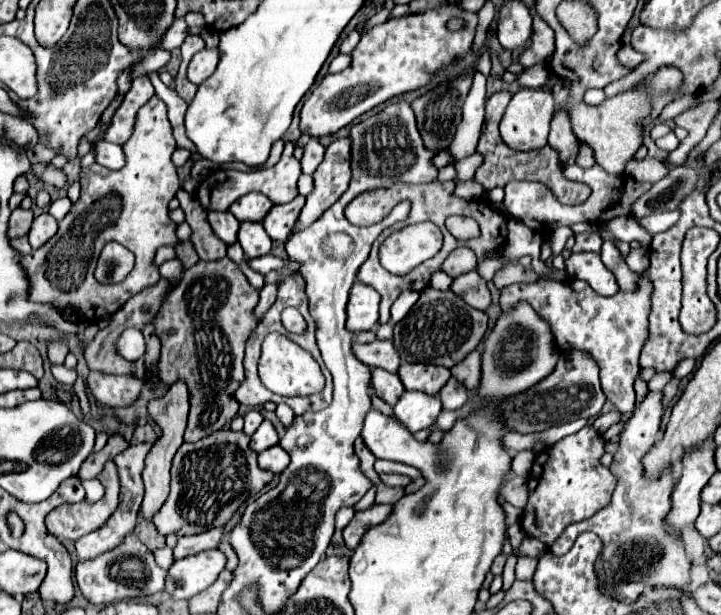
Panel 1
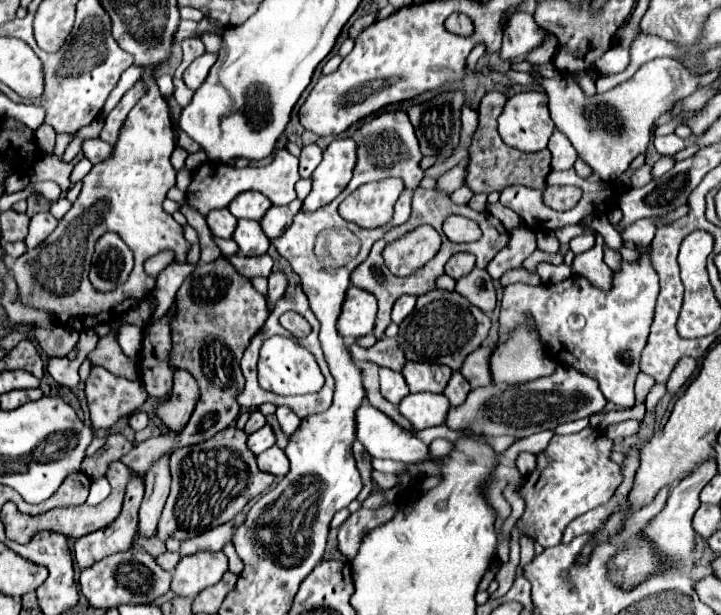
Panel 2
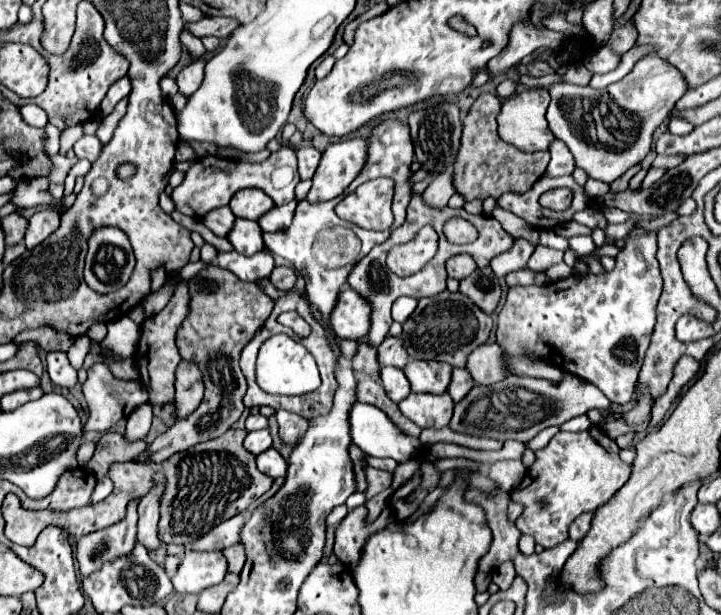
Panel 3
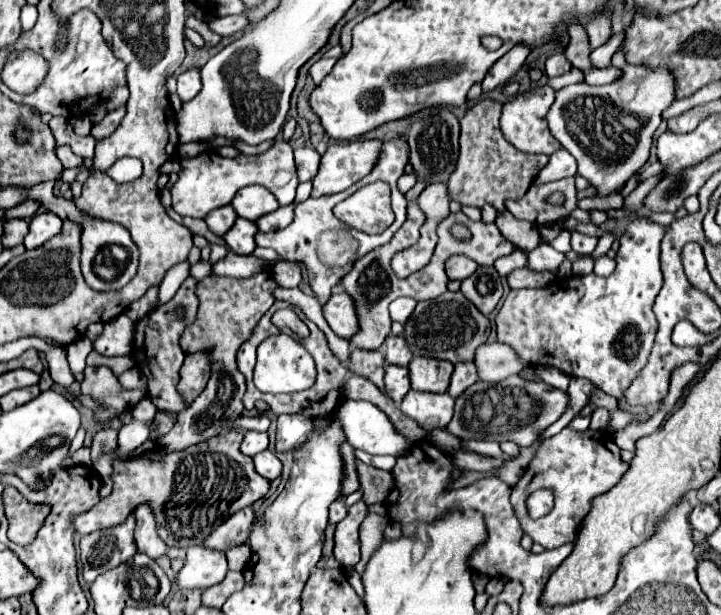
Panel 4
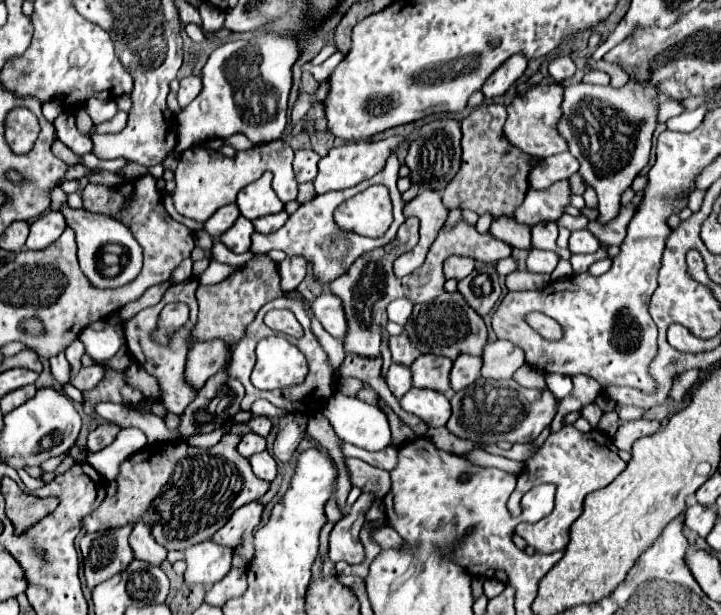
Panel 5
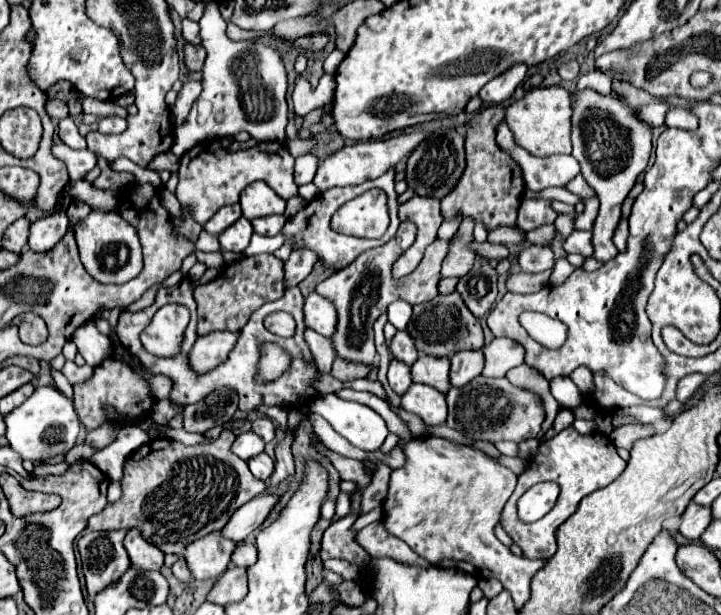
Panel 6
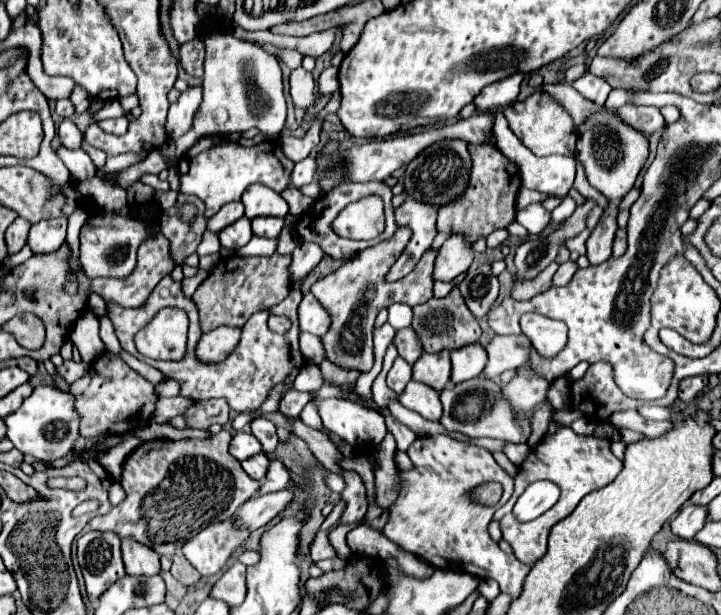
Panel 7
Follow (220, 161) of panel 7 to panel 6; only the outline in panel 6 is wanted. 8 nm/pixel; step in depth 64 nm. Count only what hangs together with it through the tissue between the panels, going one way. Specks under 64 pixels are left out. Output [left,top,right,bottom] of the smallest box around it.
[176,142,298,224]

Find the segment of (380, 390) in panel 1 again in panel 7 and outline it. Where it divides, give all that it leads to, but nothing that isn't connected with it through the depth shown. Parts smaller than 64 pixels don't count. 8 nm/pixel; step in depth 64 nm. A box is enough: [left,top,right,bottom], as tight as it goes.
[388,356,412,394]

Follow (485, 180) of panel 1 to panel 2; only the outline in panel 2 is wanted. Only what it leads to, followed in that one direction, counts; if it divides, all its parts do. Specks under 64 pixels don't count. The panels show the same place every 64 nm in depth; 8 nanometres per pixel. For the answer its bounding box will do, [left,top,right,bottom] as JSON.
[466,92,582,210]

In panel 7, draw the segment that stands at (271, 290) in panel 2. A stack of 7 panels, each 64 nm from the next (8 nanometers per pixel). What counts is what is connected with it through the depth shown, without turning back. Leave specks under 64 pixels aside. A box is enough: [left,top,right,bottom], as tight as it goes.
[290,242,324,284]

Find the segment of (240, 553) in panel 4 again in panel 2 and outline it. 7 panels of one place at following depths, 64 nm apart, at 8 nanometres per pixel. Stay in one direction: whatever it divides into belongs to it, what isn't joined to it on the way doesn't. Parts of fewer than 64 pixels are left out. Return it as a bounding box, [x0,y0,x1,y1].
[222,542,242,574]

